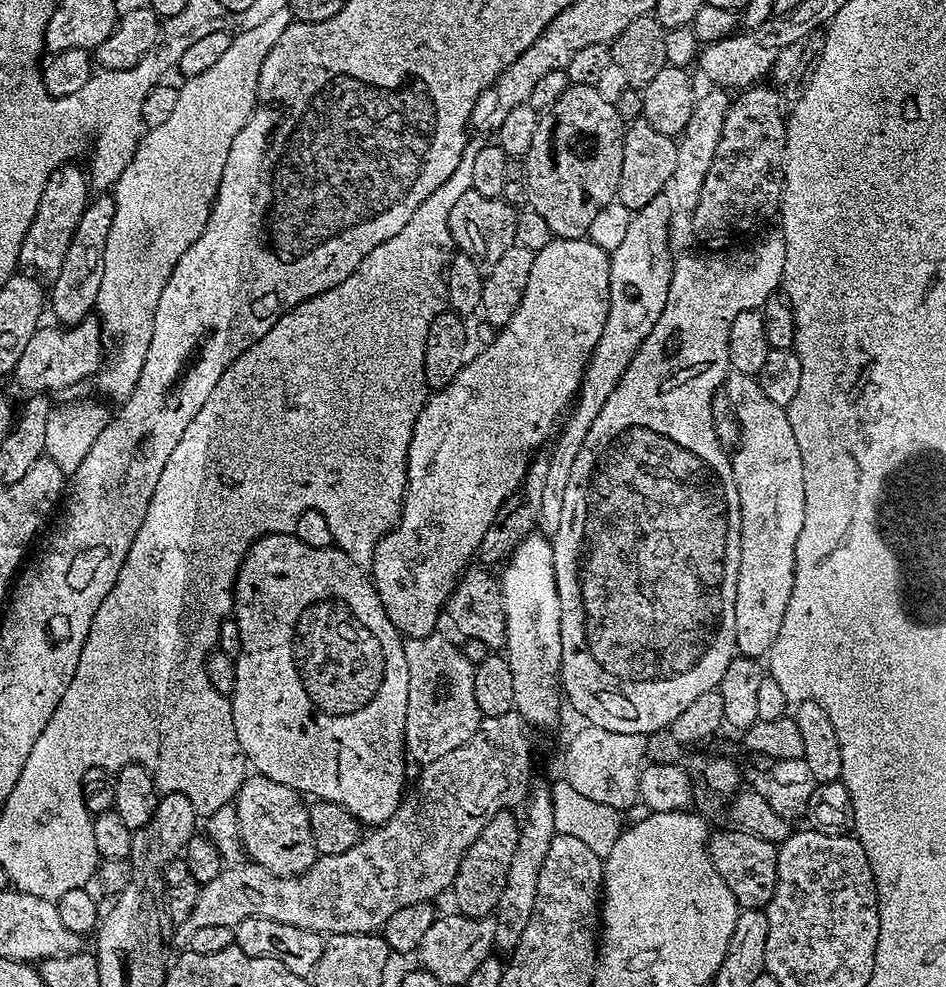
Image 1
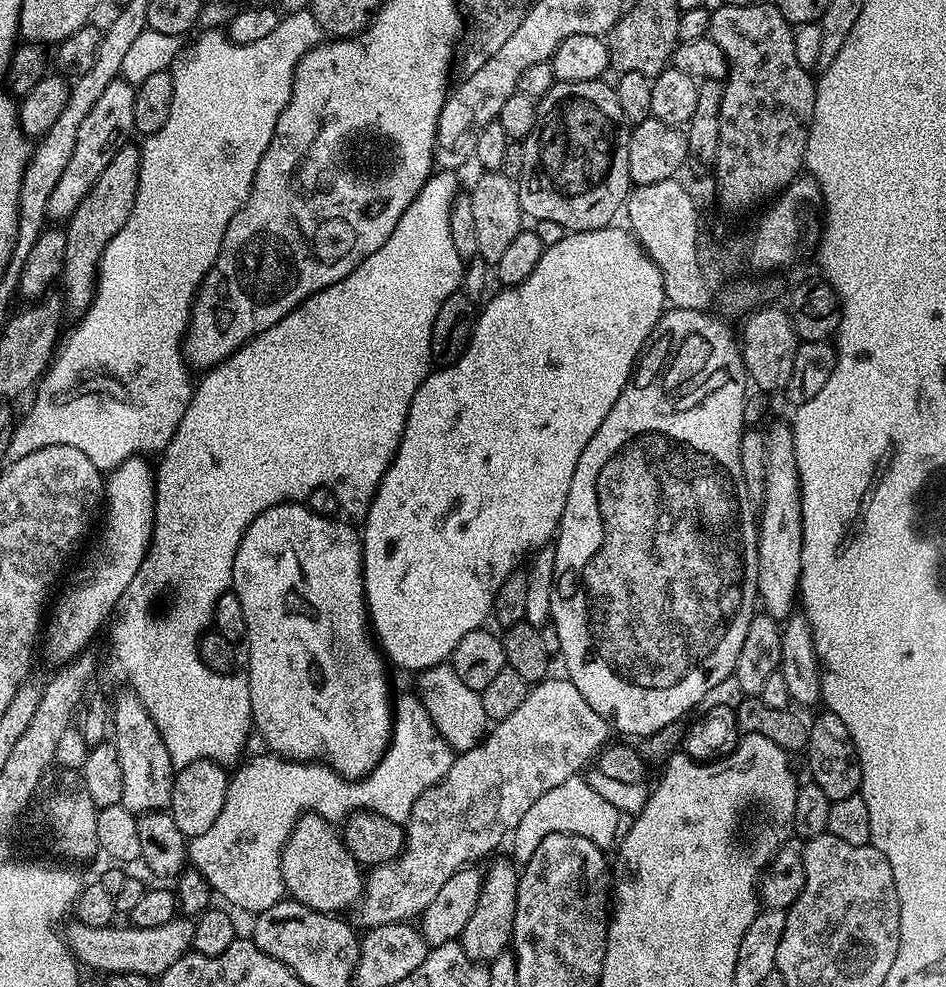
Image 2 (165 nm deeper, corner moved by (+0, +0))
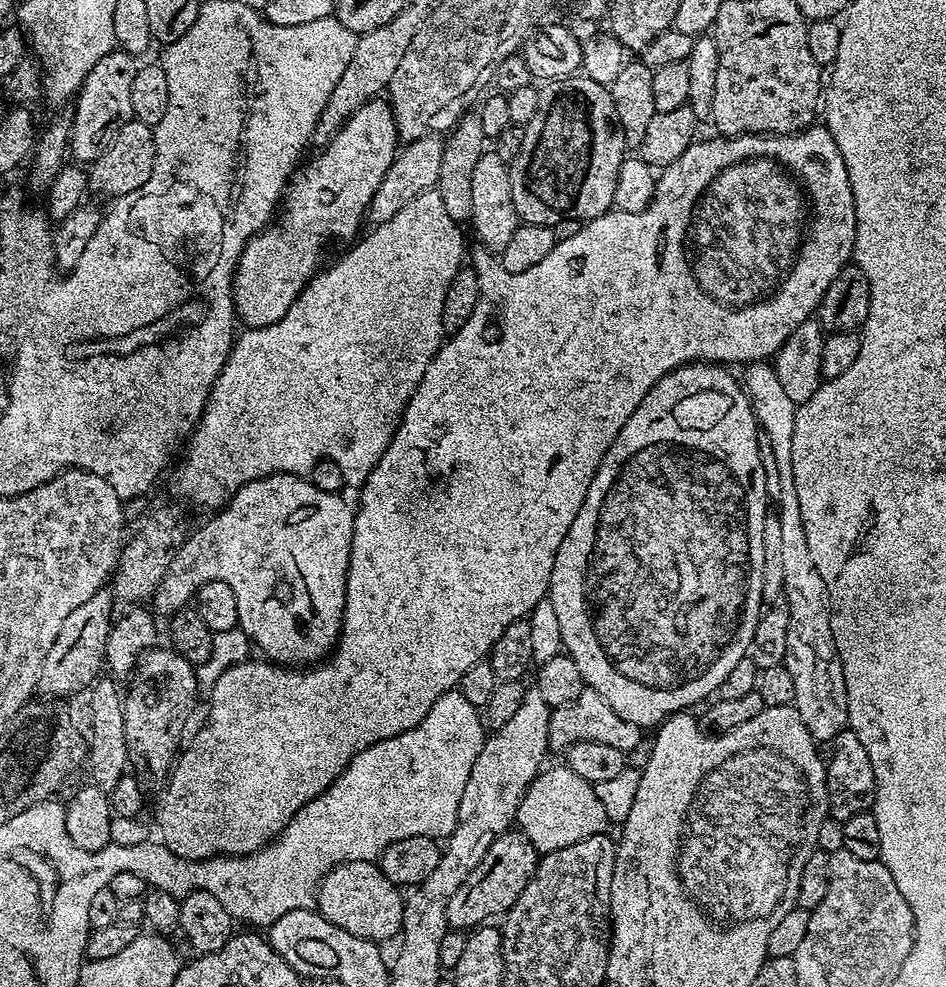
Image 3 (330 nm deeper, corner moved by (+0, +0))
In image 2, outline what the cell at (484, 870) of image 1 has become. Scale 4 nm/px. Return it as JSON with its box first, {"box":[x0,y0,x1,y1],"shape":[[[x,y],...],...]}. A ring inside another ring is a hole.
{"box":[458,859,520,962],"shape":[[[511,859],[495,860],[491,861],[493,864],[484,872],[478,904],[474,906],[474,914],[470,914],[470,922],[466,922],[466,930],[458,941],[466,950],[468,957],[477,962],[491,962],[494,958],[498,958],[498,954],[502,954],[512,942],[514,910],[518,906],[520,872]]]}

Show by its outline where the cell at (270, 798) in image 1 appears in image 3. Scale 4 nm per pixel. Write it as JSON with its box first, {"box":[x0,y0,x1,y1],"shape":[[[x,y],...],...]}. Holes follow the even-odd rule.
{"box":[316,860,405,942],"shape":[[[359,860],[358,862],[346,862],[345,864],[338,865],[337,868],[332,869],[324,876],[323,882],[316,893],[316,908],[325,916],[330,922],[334,922],[334,926],[342,926],[342,930],[350,930],[350,934],[354,934],[358,938],[366,938],[367,940],[374,940],[377,942],[385,942],[391,936],[399,937],[404,927],[404,904],[405,897],[401,894],[401,889],[390,882],[390,878],[386,878],[386,874],[382,874],[379,863],[370,860]]]}

